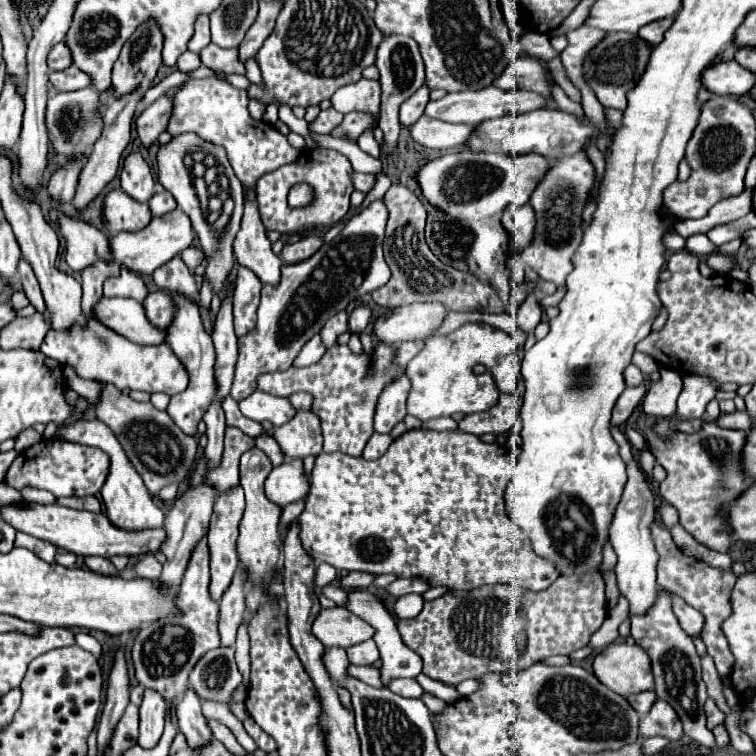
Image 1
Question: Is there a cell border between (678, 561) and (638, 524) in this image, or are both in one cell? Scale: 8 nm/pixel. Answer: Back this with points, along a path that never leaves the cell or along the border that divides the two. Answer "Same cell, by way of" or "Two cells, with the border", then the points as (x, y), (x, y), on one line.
Two cells, with the border (657, 520), (652, 522), (652, 525), (650, 526), (650, 534), (656, 552), (658, 553), (658, 562), (656, 562), (656, 582), (660, 590)

